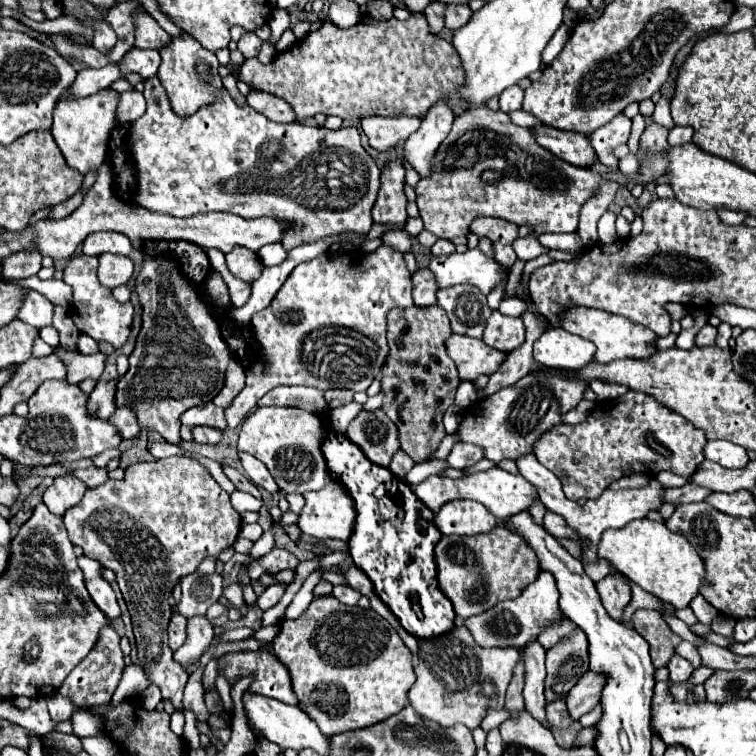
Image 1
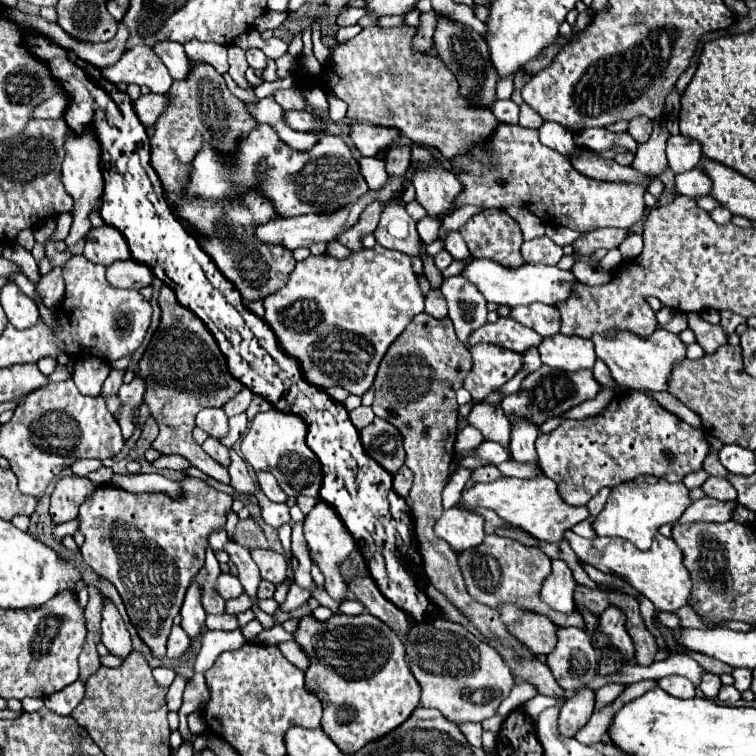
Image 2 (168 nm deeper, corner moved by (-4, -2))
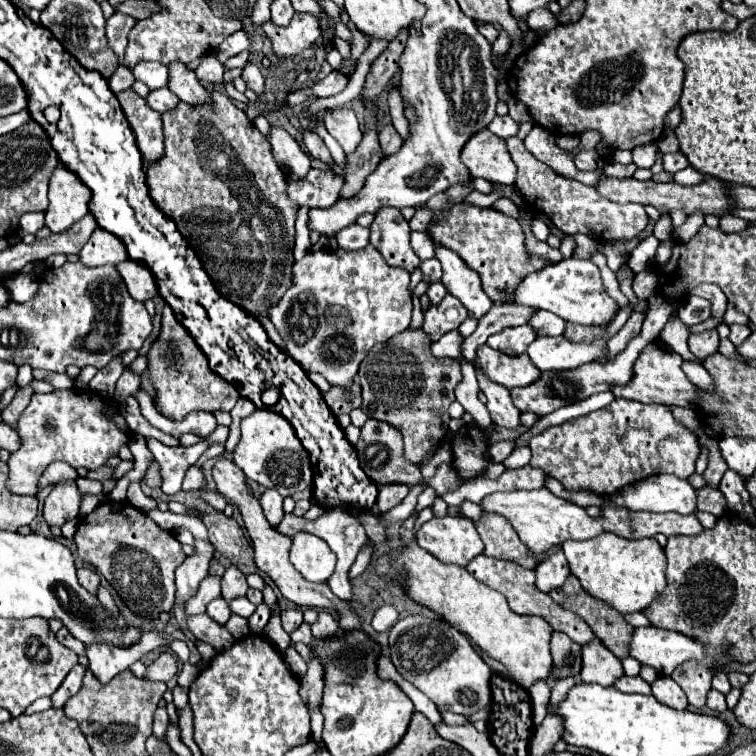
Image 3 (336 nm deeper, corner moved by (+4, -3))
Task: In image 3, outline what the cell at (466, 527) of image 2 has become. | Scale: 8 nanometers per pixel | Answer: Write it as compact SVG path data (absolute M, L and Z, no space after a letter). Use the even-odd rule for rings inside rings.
M452 516L432 518L422 524L416 542L438 560L458 566L466 566L484 550L474 522Z

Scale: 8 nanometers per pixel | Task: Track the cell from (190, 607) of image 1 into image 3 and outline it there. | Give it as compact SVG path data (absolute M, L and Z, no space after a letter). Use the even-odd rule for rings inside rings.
M224 598L212 600L212 602L208 604L208 616L214 618L218 624L224 626L224 624L228 622L228 618L230 618L230 608L228 608L226 600L224 600Z

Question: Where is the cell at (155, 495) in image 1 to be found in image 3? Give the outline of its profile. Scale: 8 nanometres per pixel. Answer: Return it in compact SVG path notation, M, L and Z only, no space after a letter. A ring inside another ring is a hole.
M106 500L100 504L100 508L82 518L74 542L80 558L90 562L116 588L134 614L156 618L160 612L172 610L176 592L174 570L186 556L168 530L162 530L130 502Z

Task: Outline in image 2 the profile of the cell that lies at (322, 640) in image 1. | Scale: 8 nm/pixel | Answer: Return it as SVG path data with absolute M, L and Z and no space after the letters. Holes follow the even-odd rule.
M338 611L328 621L306 615L294 631L294 641L310 659L304 679L306 687L322 699L322 729L342 753L352 755L368 741L390 733L420 705L420 685L406 663L400 637L374 615L344 615Z

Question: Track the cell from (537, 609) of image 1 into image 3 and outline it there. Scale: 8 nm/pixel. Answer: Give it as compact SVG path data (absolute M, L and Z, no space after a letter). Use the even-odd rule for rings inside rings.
M554 552L546 560L542 560L536 568L536 586L542 592L550 592L552 588L558 588L568 578L568 562L564 558L564 552Z

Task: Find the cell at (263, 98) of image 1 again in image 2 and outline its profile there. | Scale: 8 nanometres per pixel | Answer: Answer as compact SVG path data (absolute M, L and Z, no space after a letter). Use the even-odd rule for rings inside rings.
M284 111L284 123L292 127L294 131L312 131L312 129L324 129L322 119L308 113L308 111Z

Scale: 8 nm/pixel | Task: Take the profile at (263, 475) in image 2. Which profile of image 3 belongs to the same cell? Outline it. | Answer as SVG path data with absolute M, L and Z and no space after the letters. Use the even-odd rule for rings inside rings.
M266 490L260 498L260 504L262 504L262 510L264 510L264 516L266 520L270 522L272 528L276 528L282 518L284 518L284 510L282 510L282 496L278 492L272 492L272 490Z

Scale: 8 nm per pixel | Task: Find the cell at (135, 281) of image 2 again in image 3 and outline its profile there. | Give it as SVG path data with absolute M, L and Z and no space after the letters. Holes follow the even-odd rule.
M126 260L126 262L120 262L116 268L118 268L120 276L124 278L128 292L134 300L146 302L146 300L152 300L158 294L156 280L154 280L148 266L134 262L134 260Z

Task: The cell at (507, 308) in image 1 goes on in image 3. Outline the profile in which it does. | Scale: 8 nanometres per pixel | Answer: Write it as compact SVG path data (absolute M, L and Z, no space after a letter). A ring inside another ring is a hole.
M538 310L536 316L532 316L532 328L536 328L538 336L562 336L566 330L564 320L560 320L556 314L552 312L544 312Z

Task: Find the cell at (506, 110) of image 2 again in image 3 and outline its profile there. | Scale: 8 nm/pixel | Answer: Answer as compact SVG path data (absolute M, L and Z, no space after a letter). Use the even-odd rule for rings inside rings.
M506 114L506 116L496 116L496 118L492 120L492 124L488 126L488 130L490 130L492 134L496 134L498 138L502 138L502 140L516 136L516 134L518 134L518 128L520 128L518 122L514 122L508 114Z

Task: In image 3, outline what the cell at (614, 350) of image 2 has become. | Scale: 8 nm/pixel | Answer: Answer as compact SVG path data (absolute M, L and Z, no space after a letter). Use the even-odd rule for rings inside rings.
M664 342L648 344L636 364L634 364L634 376L632 384L626 384L626 388L612 388L616 398L626 400L640 400L644 404L666 404L666 406L684 406L684 408L696 408L698 406L698 388L686 378L682 370L682 360L668 348Z

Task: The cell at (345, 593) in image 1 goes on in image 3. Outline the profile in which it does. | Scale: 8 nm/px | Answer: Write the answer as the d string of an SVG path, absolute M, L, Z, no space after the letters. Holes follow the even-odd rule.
M300 532L294 536L294 544L290 550L290 562L306 580L328 580L336 566L336 554L330 546L314 536Z

